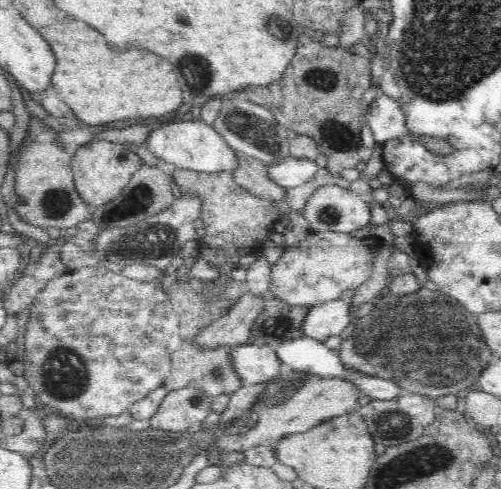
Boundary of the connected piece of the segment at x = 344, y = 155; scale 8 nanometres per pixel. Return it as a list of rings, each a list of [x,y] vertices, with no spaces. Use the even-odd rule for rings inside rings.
[[[304,31],[297,40],[297,49],[291,63],[279,81],[266,86],[248,86],[241,91],[245,91],[247,95],[245,99],[271,110],[278,123],[284,128],[312,137],[320,153],[327,157],[327,171],[339,174],[343,169],[355,168],[360,163],[357,153],[362,146],[362,110],[358,99],[371,85],[369,65],[372,56],[367,41],[359,41],[346,48],[341,48],[339,45],[326,47],[321,45],[320,36]]]

